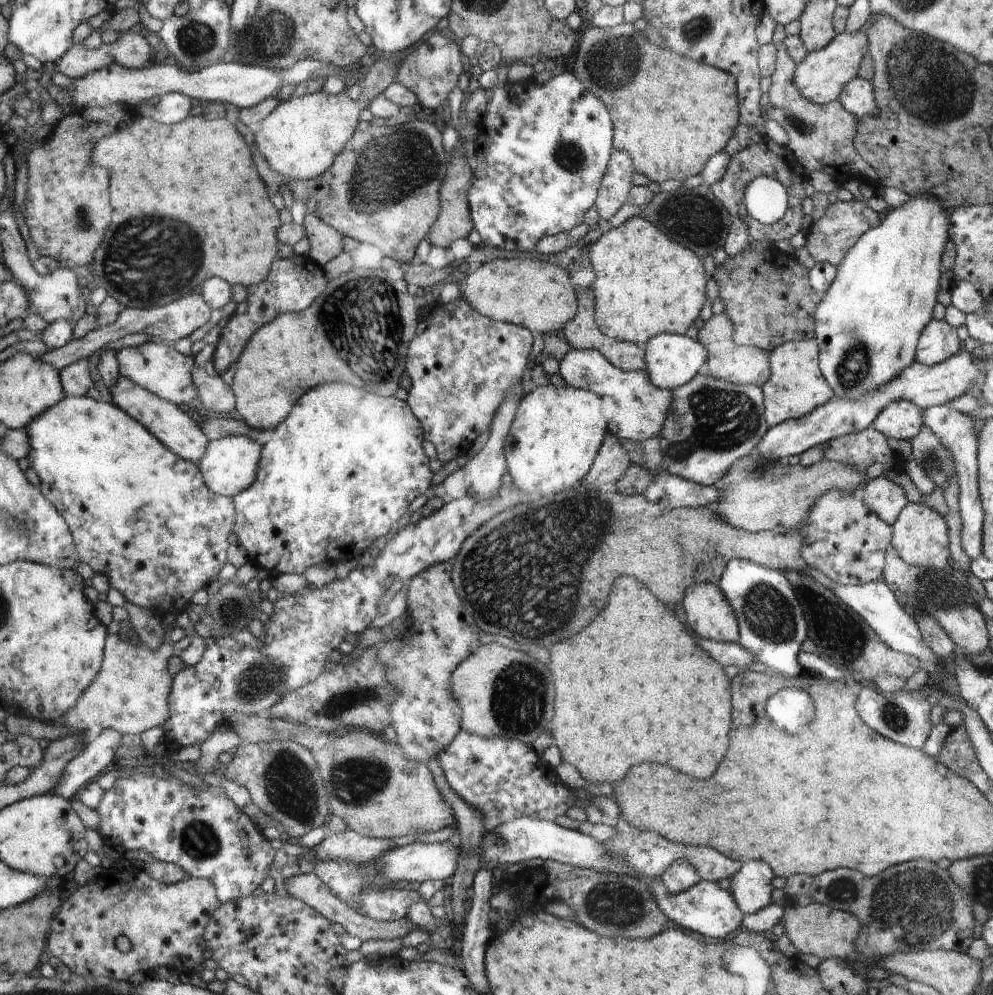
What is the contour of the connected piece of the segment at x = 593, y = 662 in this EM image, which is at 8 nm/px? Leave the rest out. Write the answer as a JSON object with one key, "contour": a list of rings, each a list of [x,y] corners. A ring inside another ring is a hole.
{"contour":[[[620,576],[616,580],[616,588],[612,588],[612,604],[588,626],[584,632],[578,632],[576,636],[568,640],[560,640],[560,644],[550,646],[550,658],[552,658],[552,672],[556,672],[556,720],[552,720],[550,734],[554,736],[554,742],[561,752],[562,761],[573,764],[577,771],[582,774],[588,783],[607,782],[614,786],[614,782],[622,780],[626,772],[640,762],[656,762],[656,764],[668,764],[670,768],[676,768],[680,772],[688,772],[690,776],[696,778],[708,778],[716,772],[720,760],[724,758],[728,750],[728,732],[730,732],[730,678],[724,674],[722,666],[716,664],[712,656],[708,656],[696,642],[694,634],[676,618],[676,614],[656,600],[656,596],[640,584],[632,576]]]}

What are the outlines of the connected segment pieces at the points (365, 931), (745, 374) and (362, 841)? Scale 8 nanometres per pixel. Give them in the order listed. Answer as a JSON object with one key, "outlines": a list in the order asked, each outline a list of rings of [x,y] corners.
{"outlines":[[[[296,872],[290,878],[284,880],[284,886],[290,896],[296,897],[314,907],[320,914],[327,917],[329,921],[340,924],[351,936],[358,936],[360,940],[394,940],[394,938],[403,938],[409,932],[419,929],[407,916],[398,921],[377,921],[370,917],[361,915],[356,909],[342,902],[337,896],[334,896],[328,886],[326,886],[316,873]]],[[[724,313],[713,314],[704,321],[699,329],[696,340],[707,348],[707,362],[705,371],[716,377],[739,385],[754,385],[761,387],[770,378],[771,368],[769,355],[750,345],[736,345],[734,341],[734,324]]],[[[352,829],[339,833],[328,833],[327,837],[312,850],[316,861],[334,860],[350,861],[355,865],[365,865],[396,845],[389,839],[367,837]]]]}

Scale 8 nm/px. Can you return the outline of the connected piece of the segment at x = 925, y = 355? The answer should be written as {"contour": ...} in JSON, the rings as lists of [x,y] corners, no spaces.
{"contour":[[[931,319],[919,339],[916,362],[925,365],[943,363],[961,351],[960,341],[956,329],[945,319]]]}

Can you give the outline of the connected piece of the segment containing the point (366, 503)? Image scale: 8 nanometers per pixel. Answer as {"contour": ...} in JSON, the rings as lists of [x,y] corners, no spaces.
{"contour":[[[334,382],[334,384],[322,384],[320,388],[314,388],[312,392],[308,392],[308,396],[304,396],[304,400],[300,400],[300,404],[292,406],[290,414],[283,423],[274,428],[269,441],[262,445],[264,460],[259,460],[260,480],[256,480],[256,484],[251,484],[252,488],[248,487],[246,491],[239,492],[232,498],[236,505],[235,531],[233,532],[235,542],[246,548],[248,561],[264,568],[269,577],[284,573],[302,575],[308,567],[319,562],[330,561],[337,564],[360,557],[362,552],[366,552],[372,546],[372,542],[376,538],[386,537],[386,534],[389,534],[388,530],[392,528],[394,522],[399,522],[398,518],[408,510],[410,502],[416,496],[422,496],[430,488],[430,482],[432,482],[432,471],[428,468],[428,458],[422,450],[422,442],[424,442],[422,424],[417,416],[414,416],[406,401],[382,398],[382,396],[364,392],[360,388],[354,388],[350,384]]]}

